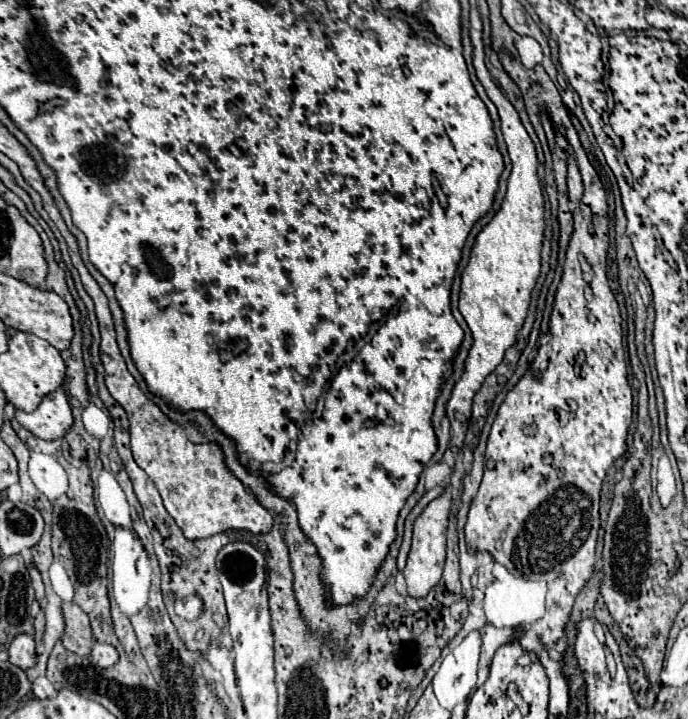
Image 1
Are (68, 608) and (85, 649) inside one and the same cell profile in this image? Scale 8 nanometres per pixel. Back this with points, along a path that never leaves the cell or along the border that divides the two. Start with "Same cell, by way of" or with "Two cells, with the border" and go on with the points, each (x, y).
Same cell, by way of (77, 629)

